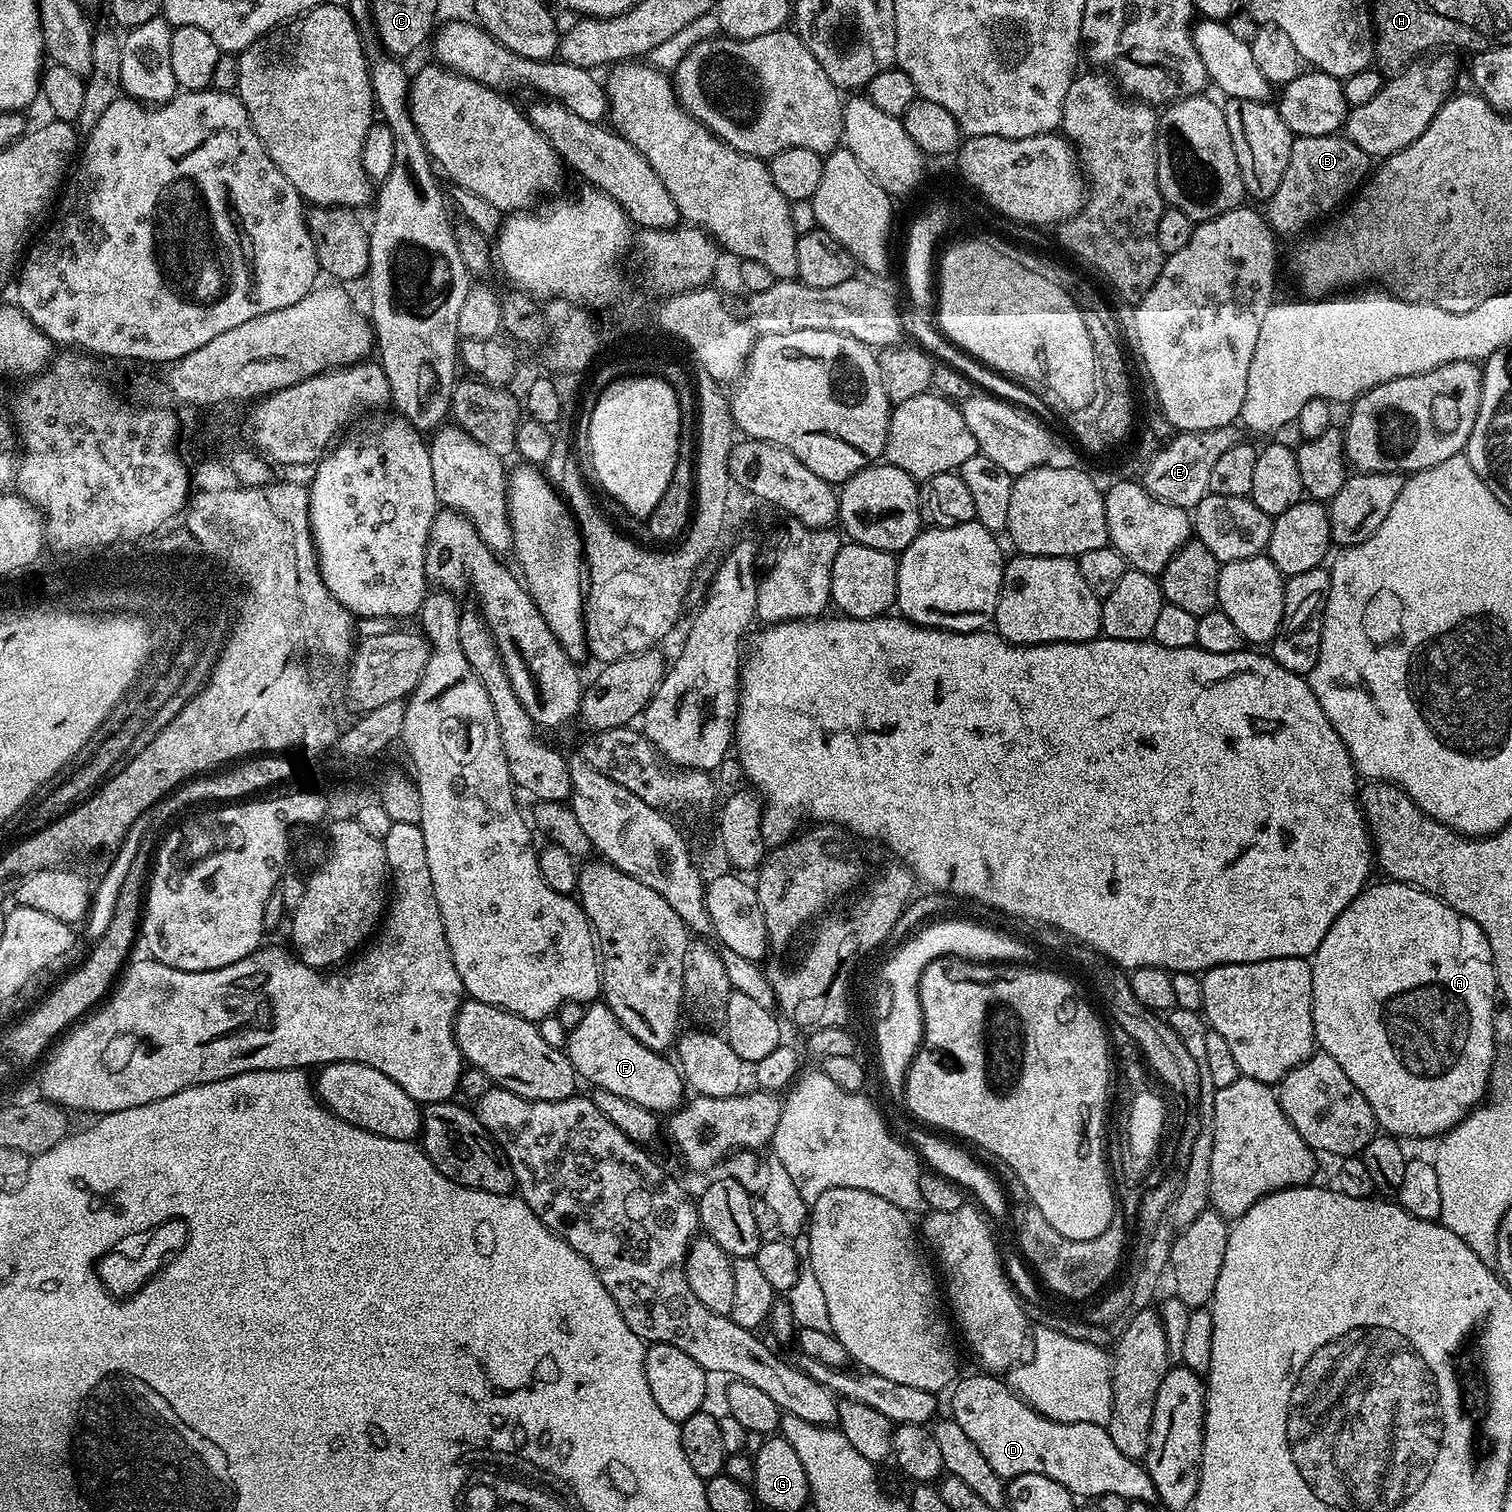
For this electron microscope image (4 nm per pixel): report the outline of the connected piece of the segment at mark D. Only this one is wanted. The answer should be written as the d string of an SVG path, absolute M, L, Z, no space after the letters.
M979 1374L957 1379L952 1392L951 1419L962 1426L970 1442L986 1457L986 1462L1001 1478L1018 1474L1046 1474L1054 1482L1062 1482L1073 1496L1098 1498L1102 1494L1119 1494L1127 1500L1157 1499L1156 1487L1148 1469L1139 1460L1126 1458L1114 1446L1107 1427L1090 1422L1058 1424L1038 1414L1016 1396L996 1374Z

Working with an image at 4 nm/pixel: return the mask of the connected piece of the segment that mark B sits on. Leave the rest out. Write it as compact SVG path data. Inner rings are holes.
M1347 135L1295 137L1290 150L1290 162L1286 162L1286 174L1282 174L1278 190L1274 190L1266 202L1266 219L1273 233L1280 238L1300 236L1311 224L1330 215L1367 181L1370 175L1368 164L1370 157L1358 150L1358 146L1354 146Z

